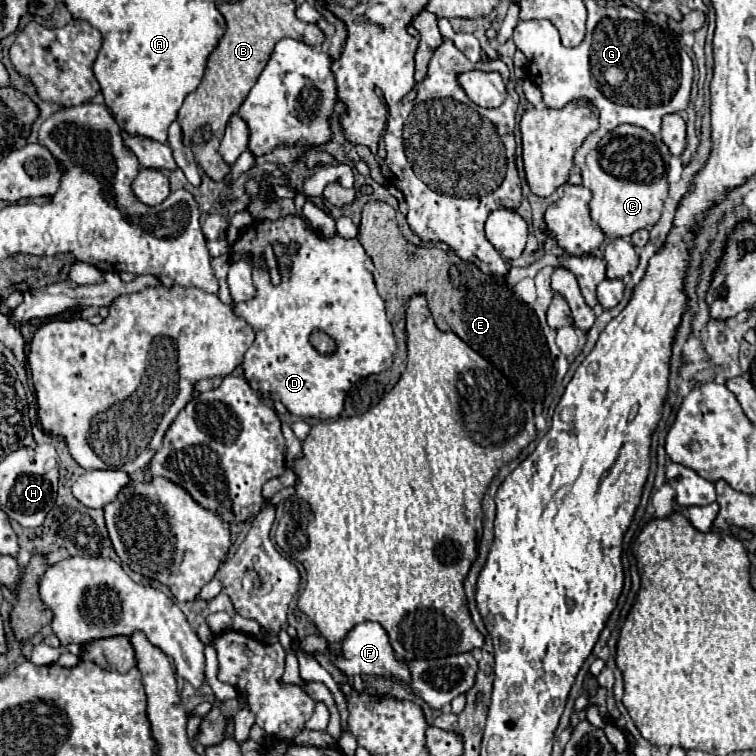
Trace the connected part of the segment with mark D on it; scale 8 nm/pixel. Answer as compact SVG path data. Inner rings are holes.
M290 214L280 220L264 220L252 224L232 246L232 260L258 260L264 256L268 246L282 244L290 250L290 272L280 284L272 284L268 270L254 268L254 286L256 296L244 304L236 304L234 312L242 316L256 334L254 344L244 354L244 378L256 392L270 392L276 400L280 400L290 414L298 418L318 418L328 420L336 418L344 408L344 398L350 386L370 374L378 374L392 366L392 356L396 350L396 340L392 326L386 318L384 300L380 298L374 280L372 280L372 260L364 252L362 244L354 240L344 240L338 234L332 238L318 236L312 228L306 226L306 220L300 214ZM312 330L324 330L330 334L338 350L334 356L320 356L308 342Z

